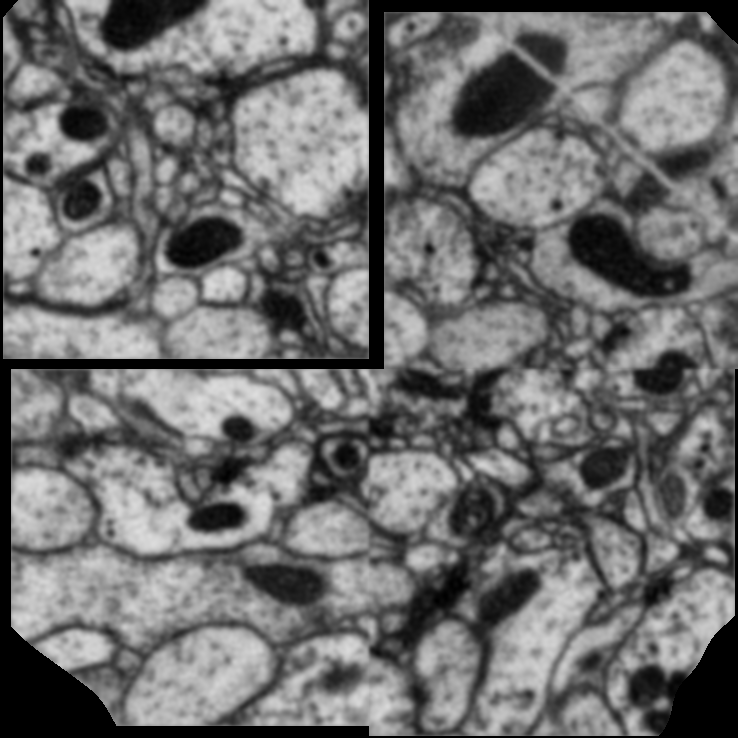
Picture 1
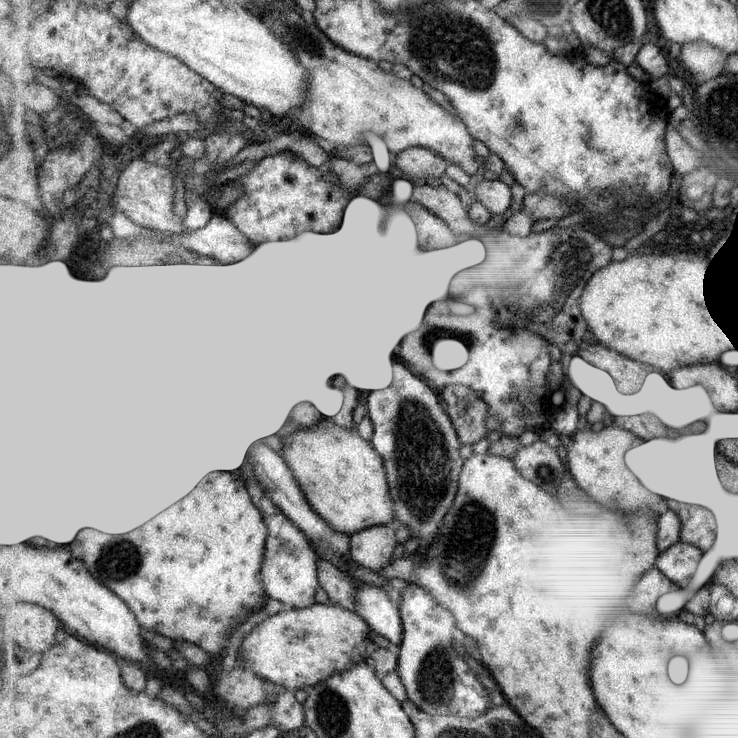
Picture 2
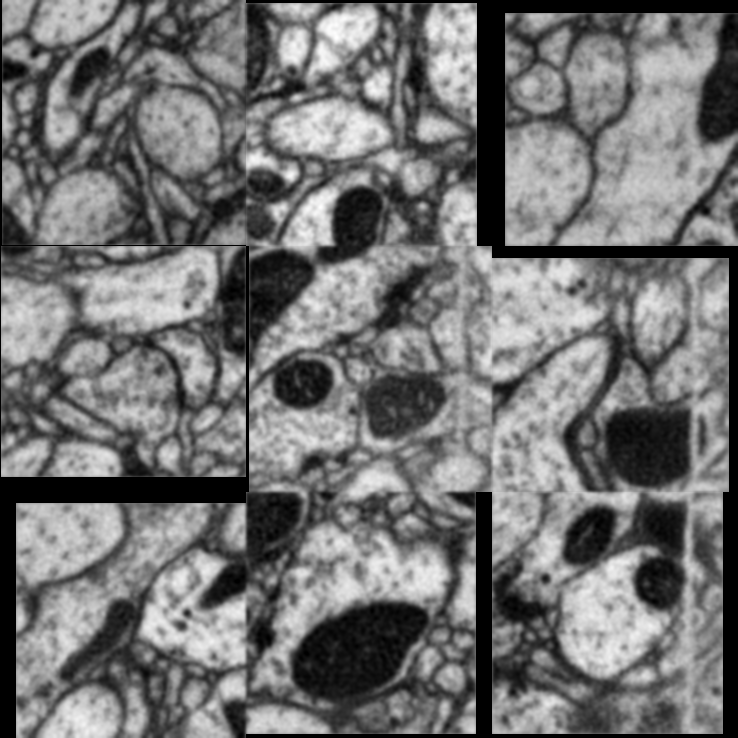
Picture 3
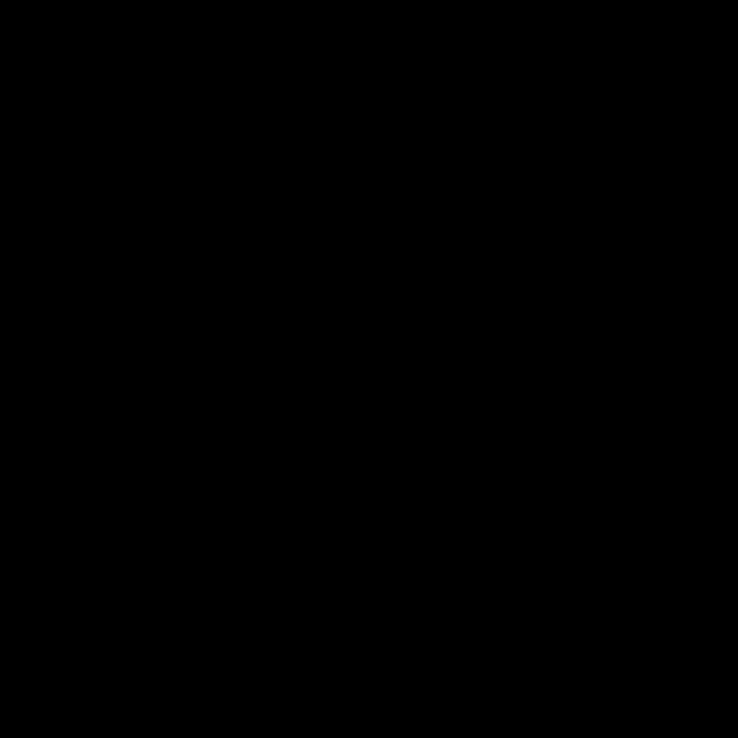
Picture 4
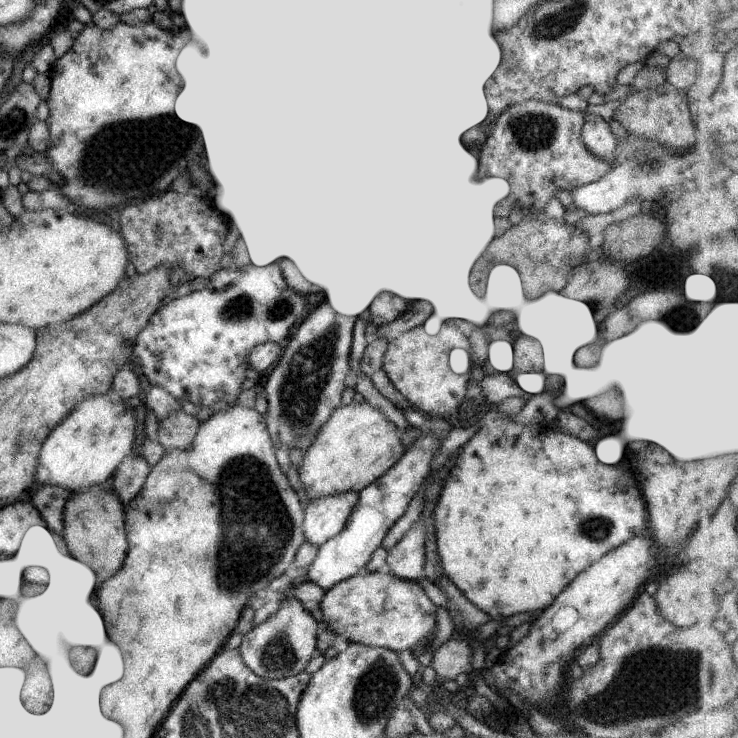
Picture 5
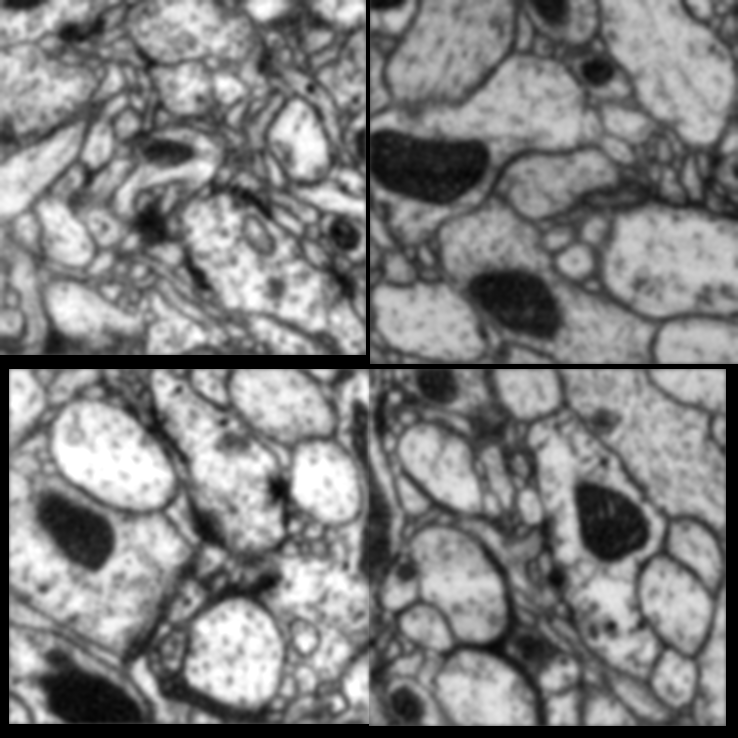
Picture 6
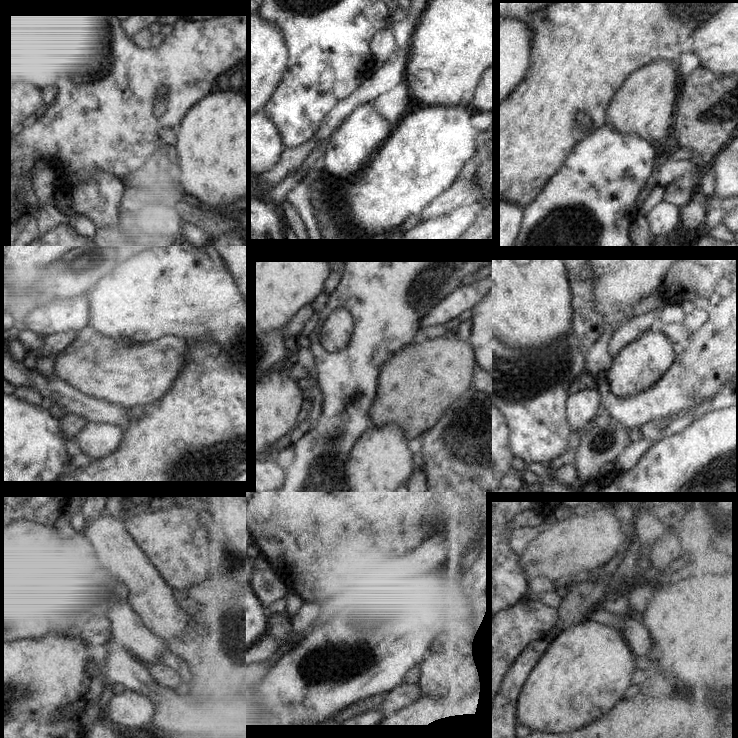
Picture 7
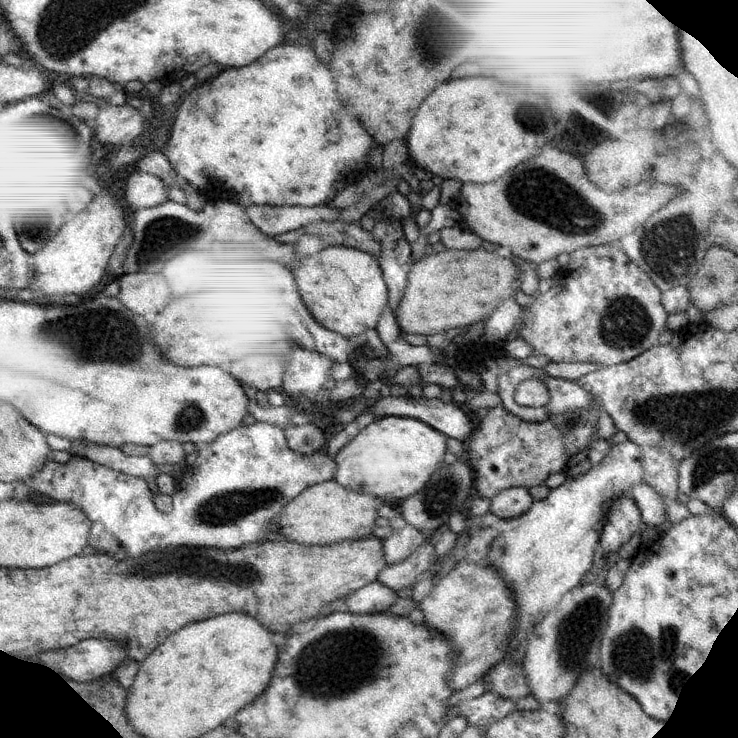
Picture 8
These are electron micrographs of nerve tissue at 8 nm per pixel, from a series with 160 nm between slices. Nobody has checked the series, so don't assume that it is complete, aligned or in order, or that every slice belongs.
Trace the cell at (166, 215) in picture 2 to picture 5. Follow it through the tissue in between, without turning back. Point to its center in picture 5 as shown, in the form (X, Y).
(597, 138)

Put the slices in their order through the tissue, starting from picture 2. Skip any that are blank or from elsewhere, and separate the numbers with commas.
2, 5, 3, 8, 1, 6, 7

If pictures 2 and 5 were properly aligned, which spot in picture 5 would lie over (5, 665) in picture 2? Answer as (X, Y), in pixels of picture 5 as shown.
(709, 631)

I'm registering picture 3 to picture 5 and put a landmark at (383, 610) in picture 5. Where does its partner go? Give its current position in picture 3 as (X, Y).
(368, 121)

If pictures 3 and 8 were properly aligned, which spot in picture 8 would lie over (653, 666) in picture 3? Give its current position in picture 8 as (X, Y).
(465, 67)

